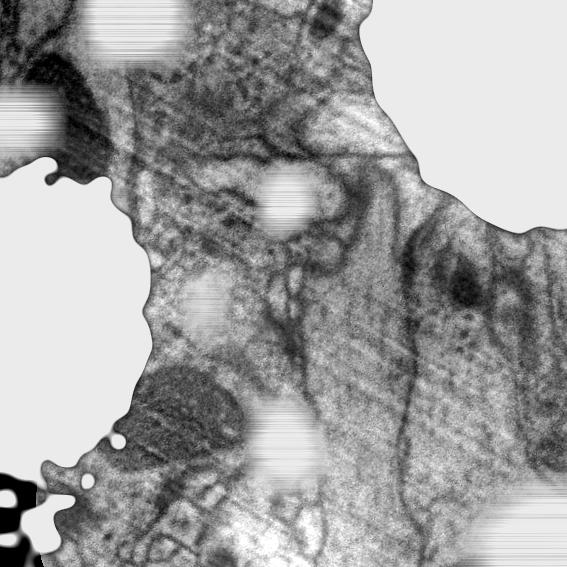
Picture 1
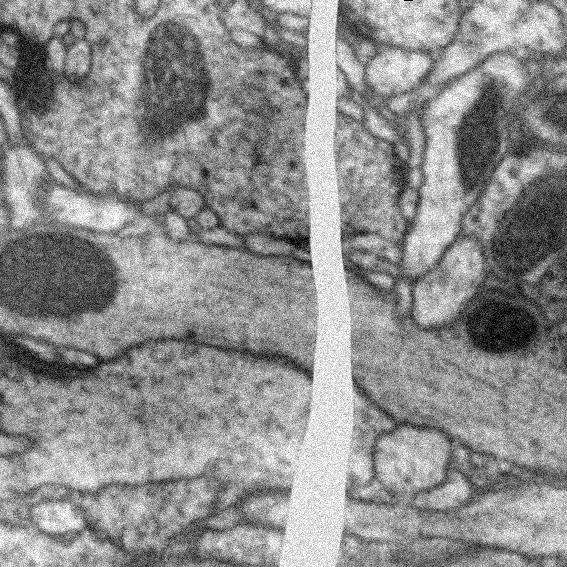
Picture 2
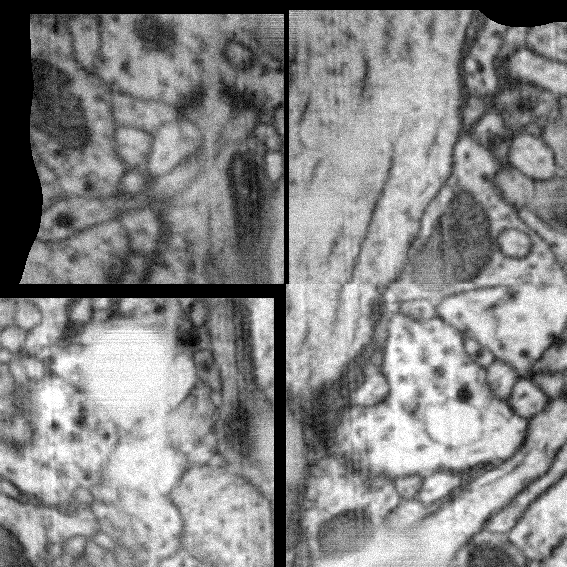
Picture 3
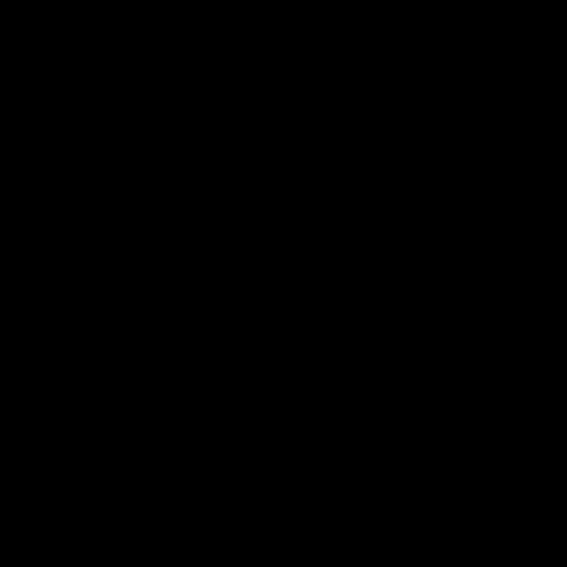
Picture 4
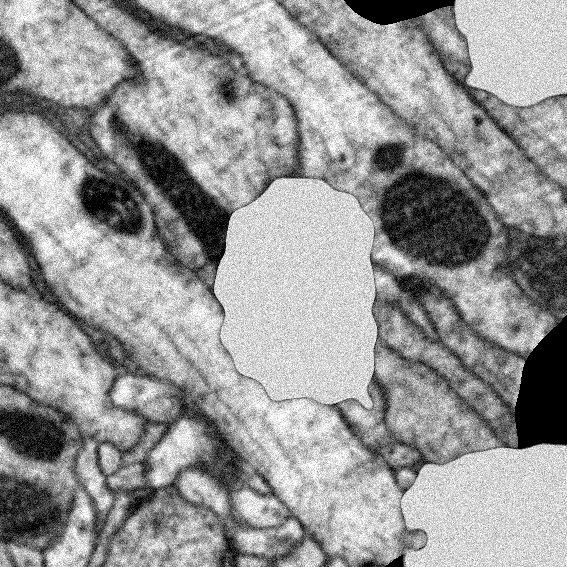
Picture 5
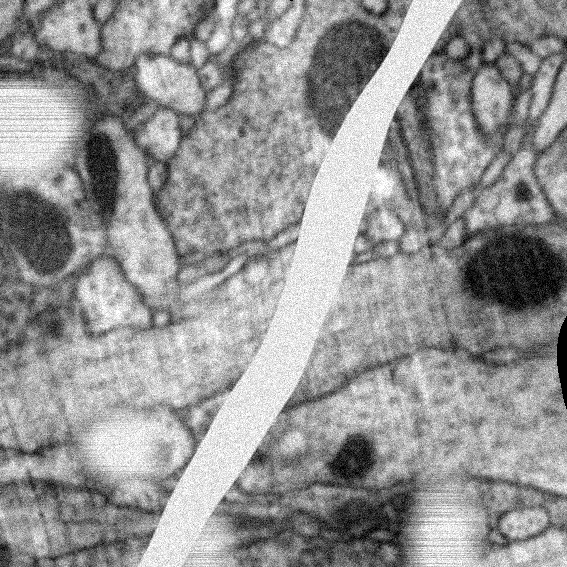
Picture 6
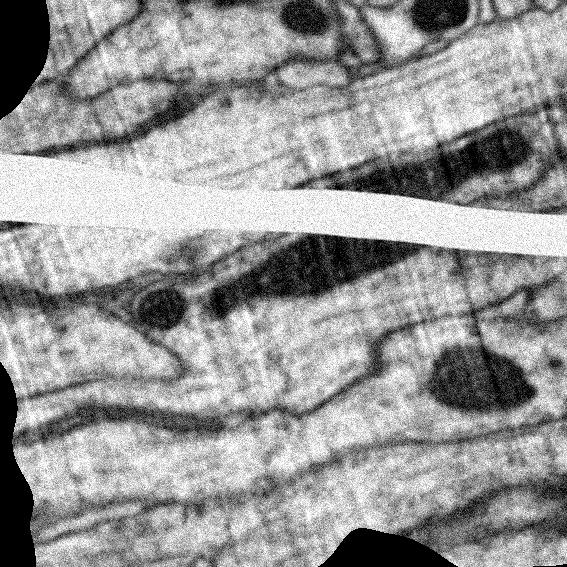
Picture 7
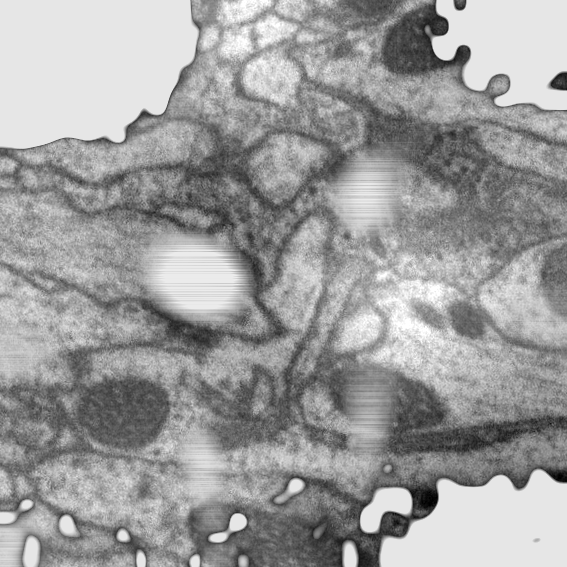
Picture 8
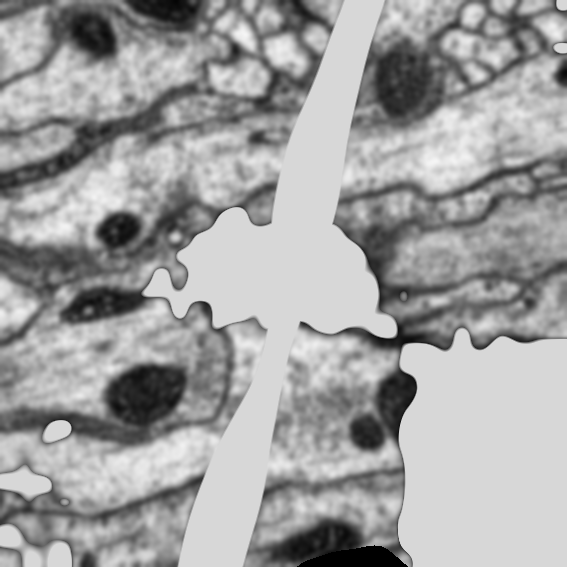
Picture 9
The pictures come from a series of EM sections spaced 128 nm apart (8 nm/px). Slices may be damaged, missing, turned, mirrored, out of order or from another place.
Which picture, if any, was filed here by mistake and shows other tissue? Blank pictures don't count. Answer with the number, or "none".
3

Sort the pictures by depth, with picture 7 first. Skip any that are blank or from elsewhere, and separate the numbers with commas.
7, 5, 9, 8, 1, 6, 2

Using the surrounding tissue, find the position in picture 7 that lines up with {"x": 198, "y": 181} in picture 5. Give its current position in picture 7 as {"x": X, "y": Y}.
{"x": 248, "y": 308}

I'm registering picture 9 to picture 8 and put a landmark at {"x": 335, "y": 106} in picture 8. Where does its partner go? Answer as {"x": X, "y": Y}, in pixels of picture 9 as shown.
{"x": 171, "y": 99}

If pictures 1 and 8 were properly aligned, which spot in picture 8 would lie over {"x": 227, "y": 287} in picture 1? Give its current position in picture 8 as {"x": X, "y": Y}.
{"x": 236, "y": 152}

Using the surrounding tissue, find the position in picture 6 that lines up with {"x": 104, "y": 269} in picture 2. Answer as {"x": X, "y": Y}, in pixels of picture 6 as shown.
{"x": 460, "y": 272}

